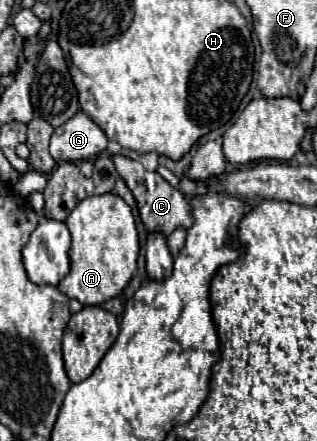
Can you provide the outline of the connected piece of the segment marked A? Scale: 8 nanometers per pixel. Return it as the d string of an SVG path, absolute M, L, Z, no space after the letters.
M116 193L86 197L68 215L66 225L72 235L70 273L58 283L58 289L82 305L102 305L122 293L138 271L140 241L132 207Z

